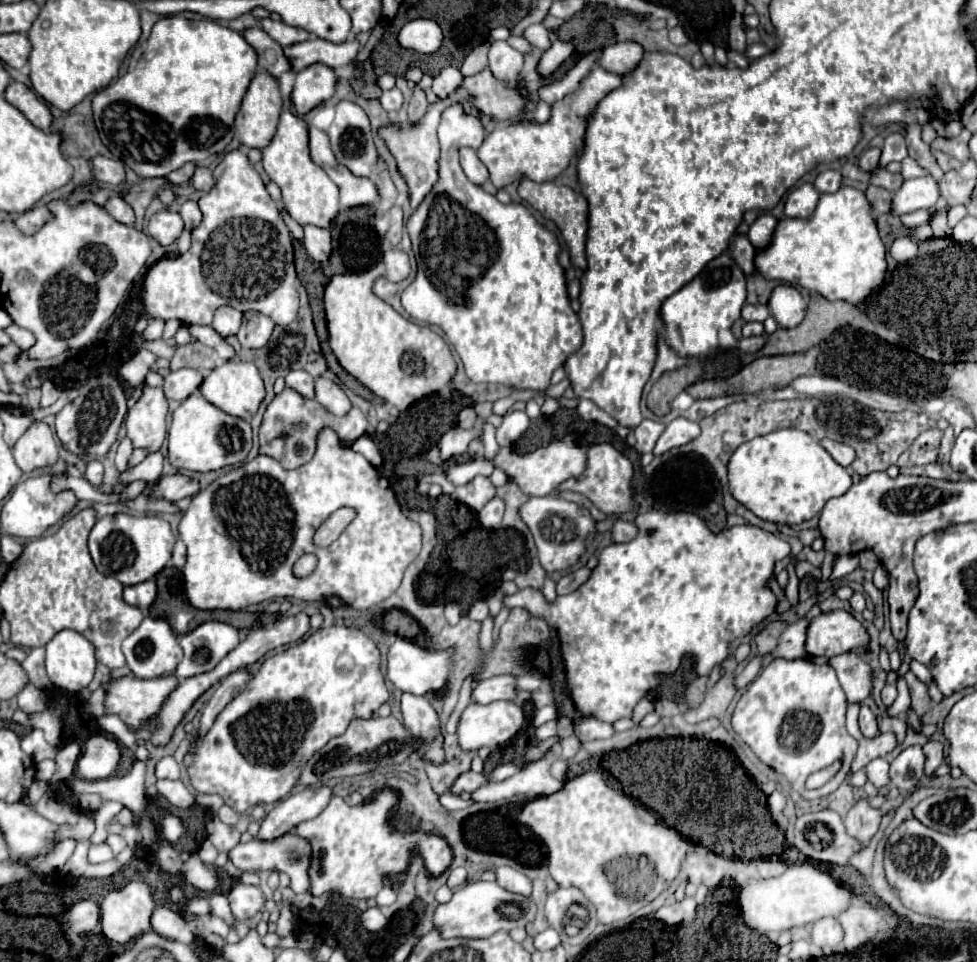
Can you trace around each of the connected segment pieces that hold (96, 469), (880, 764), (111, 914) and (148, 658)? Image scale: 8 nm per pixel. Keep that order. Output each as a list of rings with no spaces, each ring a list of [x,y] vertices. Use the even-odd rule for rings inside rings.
[[[97,459],[89,461],[87,467],[85,467],[85,477],[87,477],[89,483],[99,483],[101,477],[103,477],[103,465]]]
[[[873,759],[867,767],[867,777],[869,781],[875,785],[875,787],[881,787],[881,785],[889,785],[889,763],[885,759]]]
[[[131,881],[125,887],[107,893],[107,897],[101,903],[101,925],[103,925],[103,937],[107,941],[119,943],[119,945],[131,945],[139,935],[151,931],[151,913],[155,909],[155,901],[151,895],[151,887],[141,881]]]
[[[145,617],[141,625],[123,641],[123,653],[127,657],[127,667],[133,671],[139,679],[153,679],[161,675],[171,675],[179,661],[183,659],[183,649],[177,643],[177,637],[173,635],[171,627],[163,619]]]

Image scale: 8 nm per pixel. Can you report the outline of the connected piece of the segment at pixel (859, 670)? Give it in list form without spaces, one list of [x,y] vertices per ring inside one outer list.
[[[859,653],[835,655],[829,659],[829,665],[837,671],[839,683],[845,691],[847,703],[861,703],[873,693],[873,675],[867,659]]]

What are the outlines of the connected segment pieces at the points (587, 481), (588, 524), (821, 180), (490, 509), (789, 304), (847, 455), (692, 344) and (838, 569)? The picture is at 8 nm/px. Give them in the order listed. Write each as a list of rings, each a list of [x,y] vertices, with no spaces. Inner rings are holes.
[[[611,443],[591,445],[587,457],[589,457],[589,461],[587,461],[587,469],[583,471],[583,477],[569,479],[569,481],[561,483],[559,489],[567,489],[567,491],[575,491],[575,493],[585,495],[603,513],[623,515],[623,513],[639,511],[639,503],[635,501],[633,489],[631,489],[631,479],[633,479],[633,471],[635,471],[633,463],[623,453],[619,453]]]
[[[555,495],[531,497],[527,503],[521,505],[519,513],[535,537],[539,549],[539,561],[547,573],[573,567],[581,559],[581,555],[585,553],[587,545],[593,541],[597,531],[595,519],[591,517],[589,509]]]
[[[827,169],[827,171],[817,175],[815,189],[819,193],[835,193],[841,187],[841,183],[843,183],[843,175],[839,171],[835,171],[835,169]]]
[[[493,497],[481,511],[479,511],[479,521],[485,529],[499,529],[501,519],[505,513],[505,501],[501,497]]]
[[[777,285],[769,299],[769,309],[779,327],[797,327],[807,313],[807,301],[793,285]]]
[[[823,439],[821,445],[827,449],[827,453],[843,467],[849,467],[855,459],[855,449],[845,445],[845,443],[839,443],[839,441],[831,441],[831,439]]]
[[[729,253],[713,259],[693,281],[689,281],[675,295],[665,299],[661,317],[665,323],[667,343],[681,357],[701,357],[717,345],[719,329],[727,329],[741,317],[741,309],[747,297],[745,275]]]
[[[841,555],[837,561],[835,561],[835,569],[831,573],[831,579],[839,579],[839,577],[845,577],[847,573],[855,571],[859,567],[859,557],[857,555]]]

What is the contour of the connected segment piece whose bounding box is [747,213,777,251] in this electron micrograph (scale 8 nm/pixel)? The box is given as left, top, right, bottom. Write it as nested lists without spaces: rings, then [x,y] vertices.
[[[769,213],[761,215],[749,229],[747,237],[751,241],[751,245],[759,251],[759,247],[767,247],[767,239],[771,239],[771,231],[775,231],[775,223],[777,219]]]

